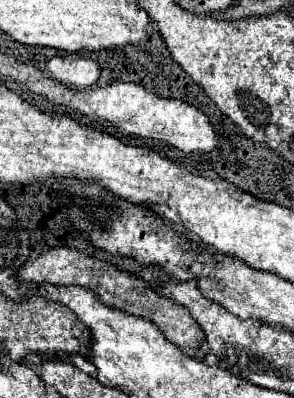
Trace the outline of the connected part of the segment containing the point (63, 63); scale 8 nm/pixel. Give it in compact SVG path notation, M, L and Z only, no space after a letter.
M54 57L46 63L46 69L50 71L50 77L54 77L58 83L62 83L68 89L86 89L92 83L98 81L100 67L94 59L70 59L70 57Z

